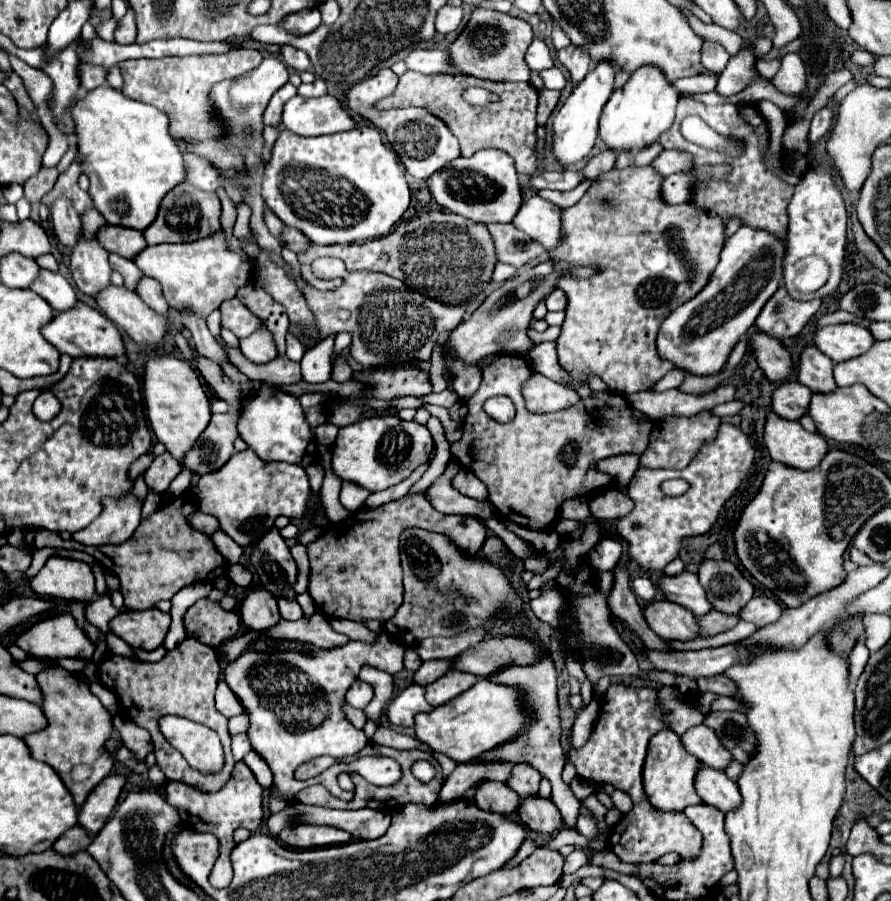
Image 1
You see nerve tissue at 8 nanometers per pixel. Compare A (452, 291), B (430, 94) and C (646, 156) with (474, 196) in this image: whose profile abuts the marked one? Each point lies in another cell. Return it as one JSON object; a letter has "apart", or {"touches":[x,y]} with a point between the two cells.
{"A":{"touches":[462,216]},"B":{"touches":[494,148]},"C":"apart"}

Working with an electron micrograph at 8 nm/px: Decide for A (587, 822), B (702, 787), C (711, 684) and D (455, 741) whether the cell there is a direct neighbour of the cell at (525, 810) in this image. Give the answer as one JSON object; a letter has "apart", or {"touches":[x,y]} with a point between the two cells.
{"A":"apart","B":"apart","C":"apart","D":"apart"}

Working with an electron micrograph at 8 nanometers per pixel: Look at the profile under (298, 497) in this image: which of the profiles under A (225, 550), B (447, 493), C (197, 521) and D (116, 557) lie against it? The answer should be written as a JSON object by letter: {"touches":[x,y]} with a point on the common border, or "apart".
{"A":{"touches":[231,538]},"B":"apart","C":{"touches":[211,515]},"D":{"touches":[195,500]}}

